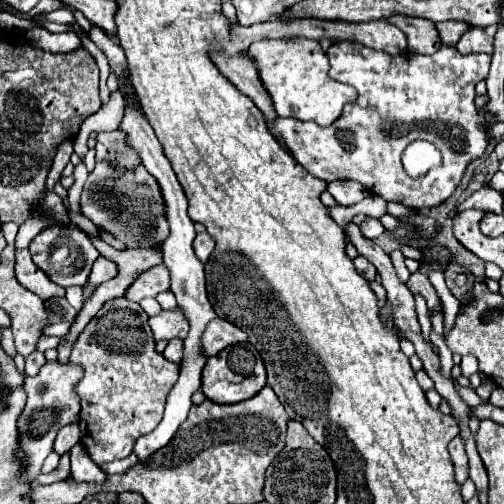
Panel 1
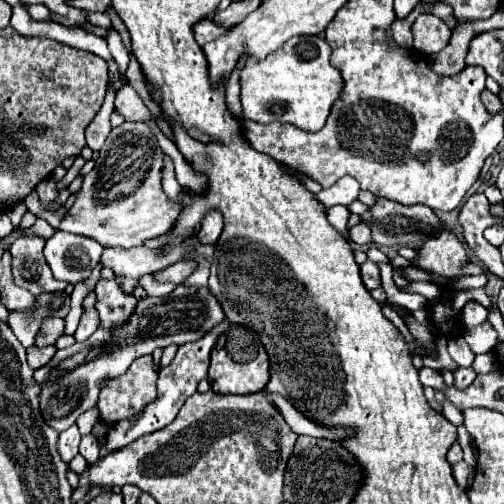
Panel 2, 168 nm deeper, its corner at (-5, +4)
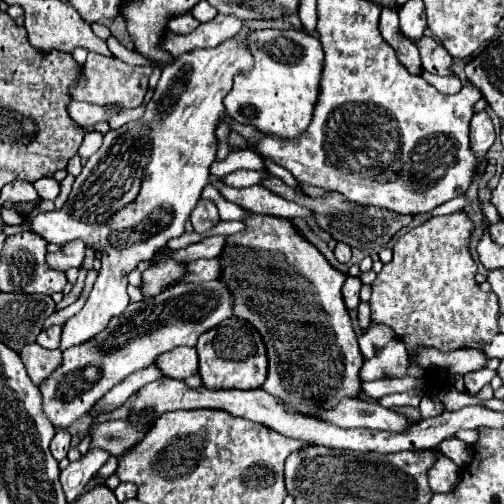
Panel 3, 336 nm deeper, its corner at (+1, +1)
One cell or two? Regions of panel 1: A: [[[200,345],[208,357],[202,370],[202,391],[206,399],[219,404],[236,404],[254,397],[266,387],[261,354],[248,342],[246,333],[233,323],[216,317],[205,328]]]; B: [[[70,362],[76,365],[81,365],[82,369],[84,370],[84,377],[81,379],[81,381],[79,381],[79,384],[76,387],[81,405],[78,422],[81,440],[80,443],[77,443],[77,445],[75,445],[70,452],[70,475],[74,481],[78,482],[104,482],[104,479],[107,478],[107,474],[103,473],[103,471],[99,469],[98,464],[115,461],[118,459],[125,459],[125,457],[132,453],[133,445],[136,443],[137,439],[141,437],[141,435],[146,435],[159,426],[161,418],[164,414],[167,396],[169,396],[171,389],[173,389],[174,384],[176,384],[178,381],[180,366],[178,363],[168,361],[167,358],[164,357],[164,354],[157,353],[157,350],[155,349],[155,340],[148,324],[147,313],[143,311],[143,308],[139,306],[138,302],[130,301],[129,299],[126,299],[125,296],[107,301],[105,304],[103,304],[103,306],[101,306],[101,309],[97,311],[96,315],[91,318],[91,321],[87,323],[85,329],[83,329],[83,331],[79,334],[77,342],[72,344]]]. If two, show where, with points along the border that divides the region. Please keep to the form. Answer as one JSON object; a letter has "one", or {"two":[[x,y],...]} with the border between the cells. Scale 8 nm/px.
{"A":{"two":[[247,342],[229,344],[208,358]]},"B":{"two":[[79,444],[88,454],[97,464]]}}

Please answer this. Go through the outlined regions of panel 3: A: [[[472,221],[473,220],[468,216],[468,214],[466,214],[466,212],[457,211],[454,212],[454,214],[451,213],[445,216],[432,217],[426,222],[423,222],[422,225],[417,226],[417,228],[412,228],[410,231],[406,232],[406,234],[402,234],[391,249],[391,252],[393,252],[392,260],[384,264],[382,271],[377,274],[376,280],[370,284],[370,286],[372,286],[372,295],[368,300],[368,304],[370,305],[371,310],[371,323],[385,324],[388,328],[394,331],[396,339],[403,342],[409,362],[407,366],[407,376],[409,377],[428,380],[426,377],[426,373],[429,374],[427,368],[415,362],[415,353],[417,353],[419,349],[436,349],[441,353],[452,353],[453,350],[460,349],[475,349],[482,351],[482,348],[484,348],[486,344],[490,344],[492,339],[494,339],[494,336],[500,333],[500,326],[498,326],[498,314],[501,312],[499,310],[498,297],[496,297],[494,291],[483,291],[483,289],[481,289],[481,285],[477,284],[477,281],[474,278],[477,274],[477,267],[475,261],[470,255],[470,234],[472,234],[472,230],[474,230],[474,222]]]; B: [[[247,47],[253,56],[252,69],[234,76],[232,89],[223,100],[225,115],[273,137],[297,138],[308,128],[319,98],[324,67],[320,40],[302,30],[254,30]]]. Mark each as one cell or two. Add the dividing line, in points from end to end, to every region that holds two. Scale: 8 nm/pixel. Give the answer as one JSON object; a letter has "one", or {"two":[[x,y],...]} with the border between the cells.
{"A":"one","B":"one"}

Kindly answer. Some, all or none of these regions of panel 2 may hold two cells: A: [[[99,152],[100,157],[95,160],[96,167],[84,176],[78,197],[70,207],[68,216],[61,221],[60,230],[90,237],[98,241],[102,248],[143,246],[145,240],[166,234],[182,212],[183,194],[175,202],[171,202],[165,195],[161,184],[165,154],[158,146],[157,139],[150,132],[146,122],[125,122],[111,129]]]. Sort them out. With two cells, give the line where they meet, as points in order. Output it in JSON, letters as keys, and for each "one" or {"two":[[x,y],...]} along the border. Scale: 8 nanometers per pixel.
{"A":"one"}

